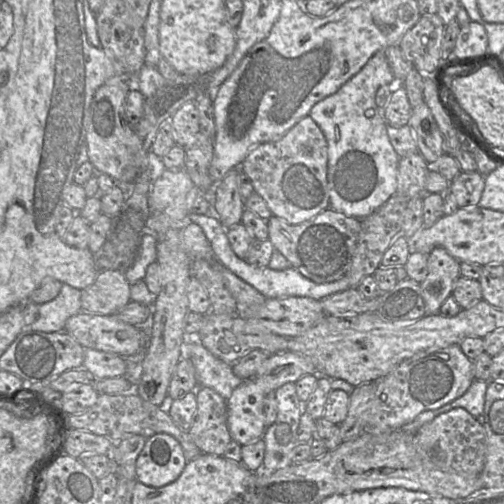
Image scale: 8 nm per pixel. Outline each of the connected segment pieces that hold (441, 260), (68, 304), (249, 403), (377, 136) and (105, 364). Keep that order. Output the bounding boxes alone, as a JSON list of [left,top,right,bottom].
[[420,247,460,315],[27,283,82,333],[227,351,318,446],[309,51,400,219],[83,348,126,378]]

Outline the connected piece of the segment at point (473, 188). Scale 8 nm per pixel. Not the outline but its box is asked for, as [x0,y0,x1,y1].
[449,172,485,208]

